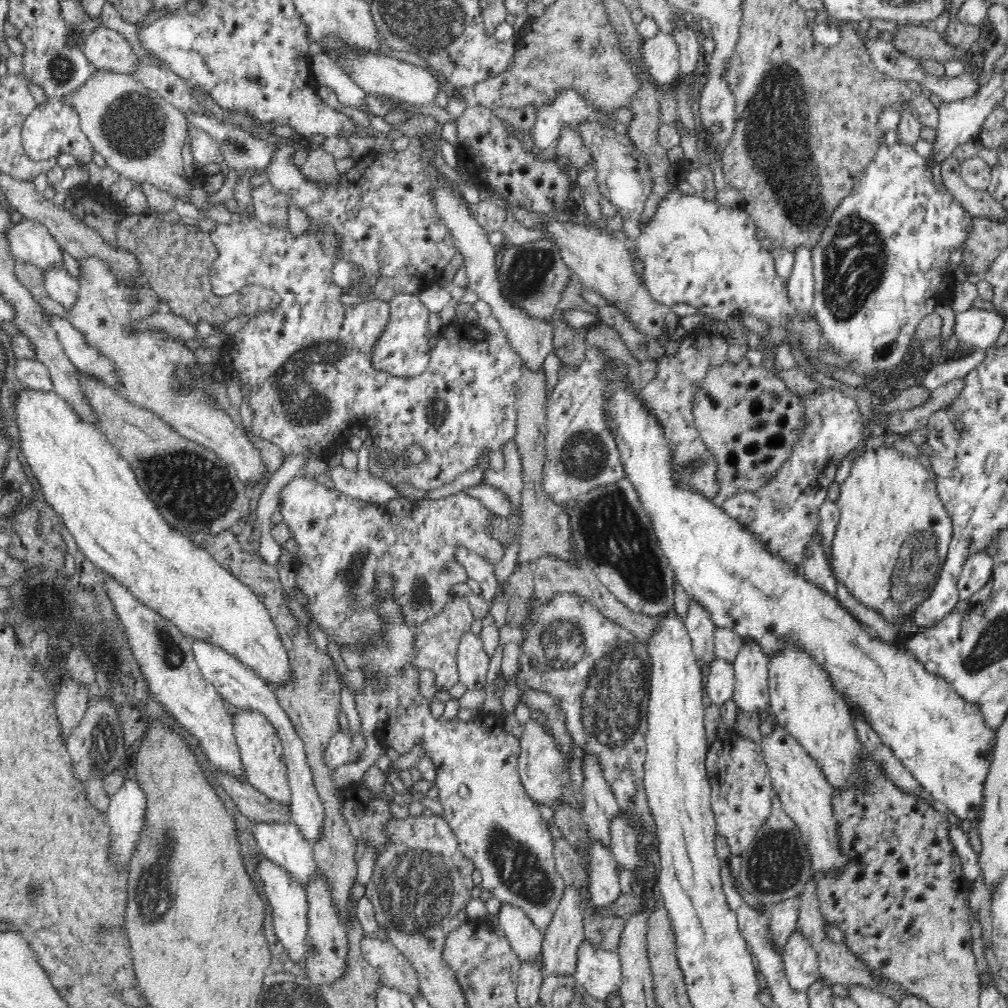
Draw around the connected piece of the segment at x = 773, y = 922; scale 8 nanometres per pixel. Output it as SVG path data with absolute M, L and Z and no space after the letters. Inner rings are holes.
M799 897L781 900L769 906L769 928L774 944L783 952L784 945L791 937L791 932L797 928Z

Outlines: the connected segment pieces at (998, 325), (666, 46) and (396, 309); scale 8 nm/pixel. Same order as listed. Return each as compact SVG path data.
M971 307L966 312L956 313L954 336L958 339L957 343L964 342L972 350L988 349L1002 334L1004 325L999 314Z
M659 30L654 37L643 41L642 51L650 76L663 88L683 80L679 46L672 34Z
M397 295L388 304L390 319L385 332L377 341L372 358L370 358L372 367L374 369L382 369L382 371L398 377L413 377L422 374L428 368L431 354L431 348L428 346L428 337L431 336L428 320L431 312L416 295Z

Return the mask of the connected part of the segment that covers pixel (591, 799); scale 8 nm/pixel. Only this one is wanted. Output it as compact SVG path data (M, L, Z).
M586 753L581 762L584 768L584 821L591 840L602 841L610 849L610 824L612 818L620 815L620 808L611 785L604 779L598 758Z

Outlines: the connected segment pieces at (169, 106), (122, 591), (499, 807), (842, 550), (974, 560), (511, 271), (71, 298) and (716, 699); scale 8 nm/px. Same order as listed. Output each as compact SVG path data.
M98 69L82 86L64 95L63 102L78 113L80 128L93 149L102 154L106 164L121 177L153 184L176 197L185 196L198 209L206 207L209 194L200 190L199 184L192 188L184 175L182 148L191 126L173 103L131 76L104 69Z
M110 574L105 578L104 586L120 618L120 624L124 627L130 650L144 676L152 698L162 708L166 708L166 712L174 718L180 730L188 732L190 738L198 742L202 754L214 764L217 770L225 774L232 774L237 780L248 783L248 777L242 768L240 750L233 733L230 706L216 687L204 678L196 664L190 639L184 636L184 633L180 632L172 621L162 617L153 608L136 599L130 593L130 589L126 589Z
M386 573L375 578L375 596L377 596L377 614L383 623L377 630L375 643L366 645L361 654L366 658L366 670L374 676L386 678L388 686L383 691L374 691L368 681L362 690L352 691L354 702L364 734L378 737L387 749L393 748L401 755L407 754L418 742L424 747L424 756L430 758L436 769L436 787L440 797L437 799L444 809L444 820L452 829L462 854L480 870L483 889L489 890L502 903L514 904L521 908L542 933L548 928L557 911L565 890L565 882L557 871L553 855L554 840L549 828L542 822L539 806L521 784L518 773L520 758L519 738L506 733L502 727L501 715L486 715L480 722L459 722L458 728L444 728L451 721L445 717L438 719L430 713L430 701L420 693L418 687L418 669L412 665L416 648L416 628L406 621L404 611L392 599L394 579Z
M865 445L853 457L850 474L839 488L840 495L836 502L839 523L832 540L830 558L832 574L836 582L848 587L858 601L900 627L904 616L911 614L930 593L953 537L952 521L937 493L936 480L932 480L932 476L914 456L902 453L893 446L873 448Z
M987 552L970 555L963 564L957 582L959 600L968 601L974 592L984 586L993 576L996 563L996 559Z
M528 242L528 244L502 247L498 259L498 277L504 297L510 304L524 309L532 319L550 320L568 286L574 278L572 270L566 267L558 250L547 243Z
M65 266L45 269L43 284L51 300L62 304L68 312L72 310L72 306L78 300L80 284L77 278L72 278L67 272Z
M716 657L709 664L705 690L711 702L722 707L734 694L734 669L730 661Z

